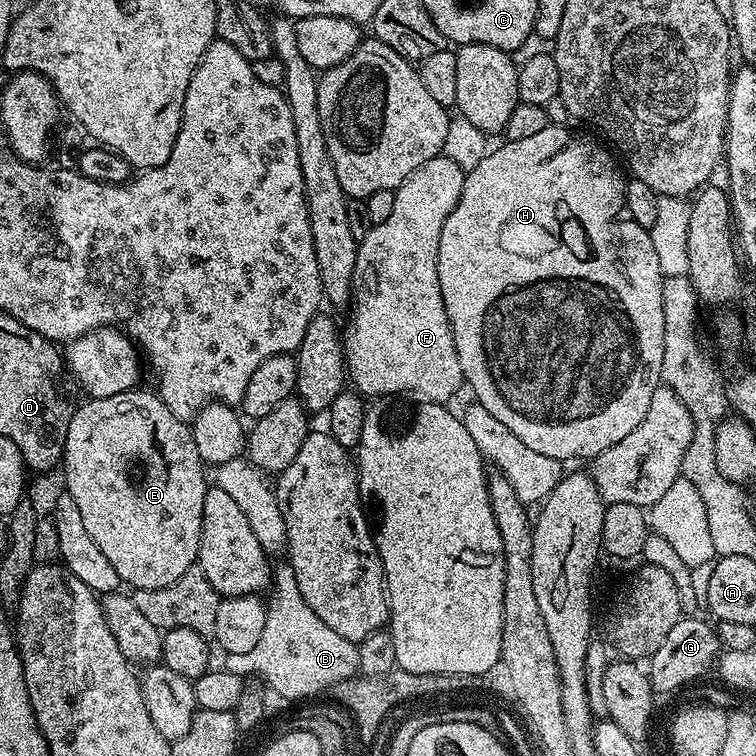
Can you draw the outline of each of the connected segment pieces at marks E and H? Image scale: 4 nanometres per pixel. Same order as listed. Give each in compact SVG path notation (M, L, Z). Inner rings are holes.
M133 390L122 394L110 394L110 398L98 398L97 400L85 399L85 404L75 409L70 418L70 426L66 430L66 442L64 443L64 458L62 469L64 468L64 484L67 495L78 502L78 511L82 514L82 522L86 525L86 530L90 538L94 538L94 546L106 554L110 566L118 570L118 578L125 585L129 584L129 589L138 588L165 588L186 570L197 563L200 554L200 535L202 534L202 502L206 498L210 484L206 479L206 465L198 454L198 446L192 437L192 429L185 421L178 419L159 398L155 391L140 392Z
M550 126L531 138L508 140L501 148L493 147L478 166L467 169L464 189L450 218L446 218L446 226L442 226L442 238L438 242L438 282L442 302L446 306L446 318L454 334L464 379L476 395L473 396L475 403L486 406L486 410L490 410L510 434L526 442L530 450L561 462L588 462L602 454L602 450L610 450L614 442L622 442L622 438L631 434L642 423L642 418L646 418L650 398L654 398L654 390L662 384L660 375L666 334L666 318L662 318L662 286L665 274L662 266L658 266L658 254L654 254L654 242L650 242L648 229L627 218L619 220L625 211L626 176L617 157L603 143L600 144L584 136L575 136L568 128Z

